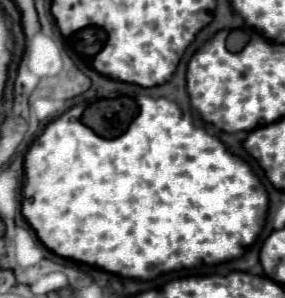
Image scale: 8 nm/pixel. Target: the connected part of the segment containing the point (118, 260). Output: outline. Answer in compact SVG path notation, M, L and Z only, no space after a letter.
M138 97L136 103L138 103L136 117L132 117L132 121L124 129L124 133L120 133L114 139L98 137L94 131L84 127L80 123L80 119L76 119L72 113L64 113L46 125L42 135L32 143L32 147L28 149L28 153L24 157L24 173L26 173L24 189L22 189L22 195L24 195L22 215L24 215L24 219L38 233L38 239L56 255L66 257L66 259L74 259L80 263L88 263L88 265L98 265L104 271L110 271L110 273L116 273L116 275L128 277L128 279L138 279L138 281L150 281L156 275L170 273L176 269L198 267L192 263L198 263L200 259L204 259L202 263L216 265L216 263L224 263L224 261L238 257L240 255L238 251L242 251L242 247L252 245L254 239L258 237L262 225L264 225L264 217L268 211L268 195L266 195L264 185L252 173L252 169L242 159L228 153L226 147L216 137L212 137L204 129L194 127L192 117L182 113L174 101L168 101L164 97L158 97L158 99Z

